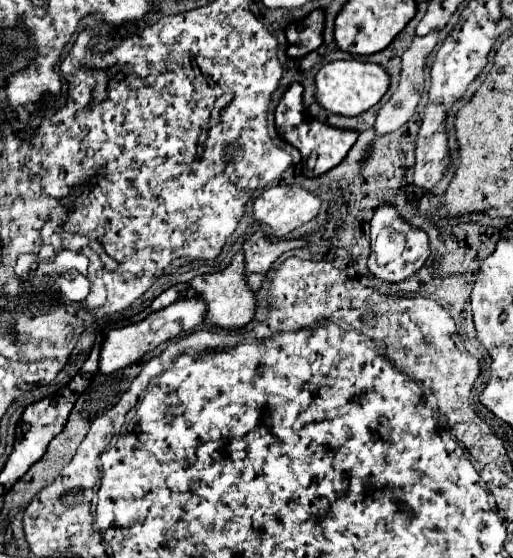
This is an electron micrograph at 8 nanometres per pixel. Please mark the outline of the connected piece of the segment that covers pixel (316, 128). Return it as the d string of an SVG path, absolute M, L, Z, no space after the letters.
M290 83L290 87L284 91L284 95L278 101L276 111L274 111L274 123L276 123L278 135L284 141L288 141L292 147L296 147L300 151L302 159L308 159L310 153L316 155L314 171L308 171L308 175L304 175L304 177L320 177L326 171L330 171L332 167L336 167L346 157L346 153L350 151L350 147L354 145L354 141L358 137L356 131L334 129L334 127L328 127L328 125L324 125L316 119L306 117L304 105L302 105L302 87L300 87L300 83Z

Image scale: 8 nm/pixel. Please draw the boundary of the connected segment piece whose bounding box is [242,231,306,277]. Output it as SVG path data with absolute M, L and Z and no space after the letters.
M256 231L242 245L242 253L244 253L244 275L248 277L252 273L266 273L270 269L270 265L282 253L286 253L290 249L296 249L296 247L304 247L304 245L306 245L306 241L302 241L302 239L268 241L262 231Z

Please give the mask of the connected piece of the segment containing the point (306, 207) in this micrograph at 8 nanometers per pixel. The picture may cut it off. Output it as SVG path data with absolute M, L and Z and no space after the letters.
M276 185L254 201L252 217L258 223L266 223L274 237L284 237L292 229L314 219L318 209L320 199L304 187Z

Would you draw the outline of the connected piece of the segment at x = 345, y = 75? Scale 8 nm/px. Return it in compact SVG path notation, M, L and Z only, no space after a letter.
M332 61L332 63L326 63L324 67L320 67L320 71L316 73L314 97L316 97L318 105L328 113L342 115L342 117L356 117L356 115L368 111L370 107L374 107L386 93L388 85L390 85L388 73L376 63Z

